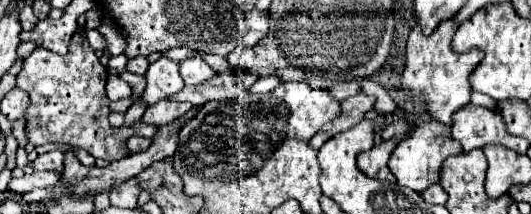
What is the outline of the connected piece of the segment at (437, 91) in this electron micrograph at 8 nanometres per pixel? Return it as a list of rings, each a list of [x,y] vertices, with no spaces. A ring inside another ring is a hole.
[[[453,19],[441,23],[441,27],[437,27],[437,31],[429,37],[421,35],[421,31],[413,27],[407,41],[407,63],[405,63],[405,71],[401,79],[403,89],[411,95],[413,93],[423,95],[427,113],[445,125],[451,125],[451,115],[471,101],[469,75],[473,73],[477,63],[481,63],[481,51],[477,49],[469,53],[461,53],[461,55],[451,51],[451,39],[455,35],[455,29],[457,25]]]

